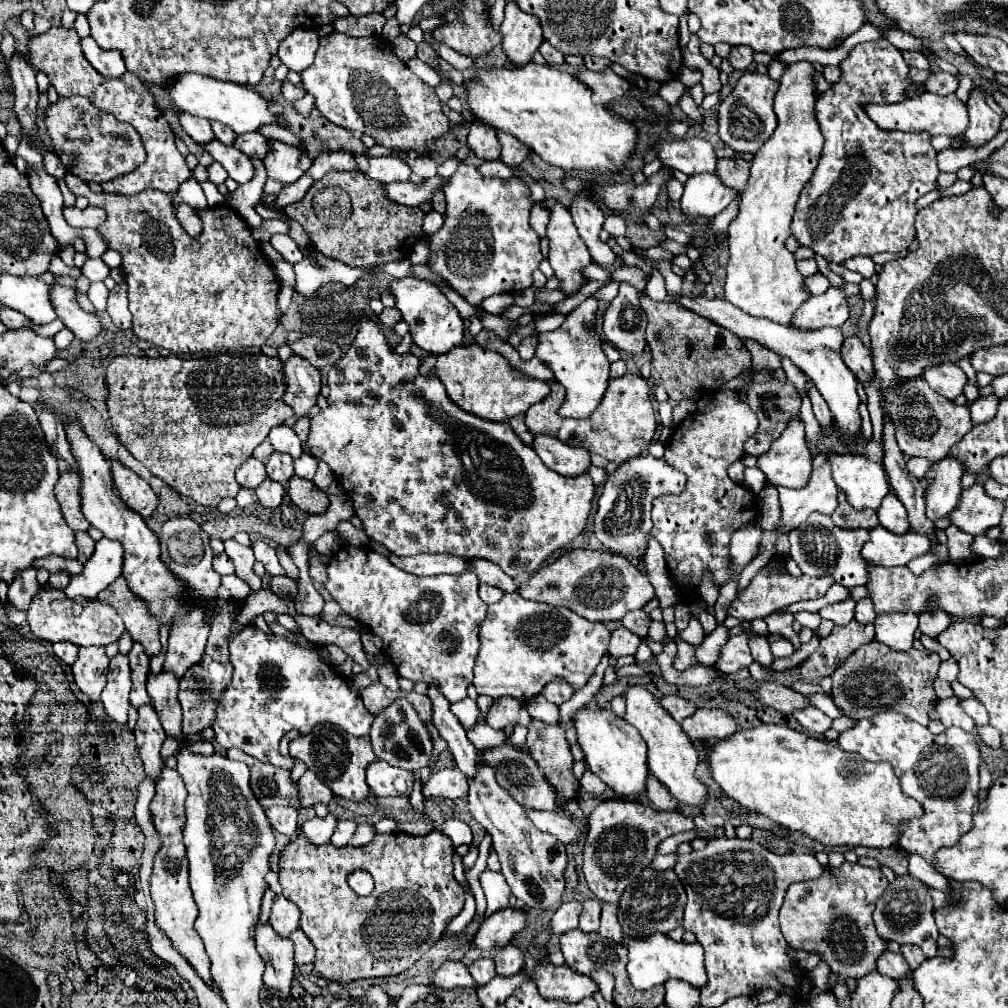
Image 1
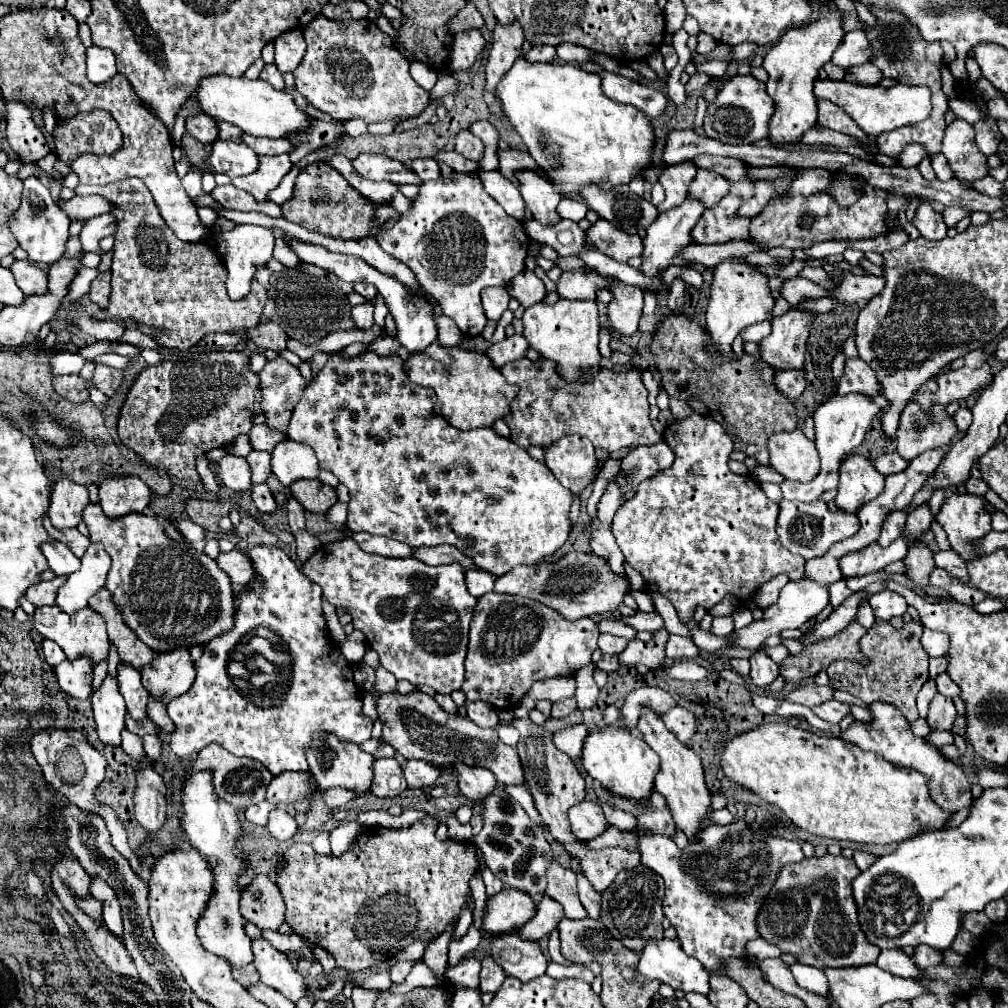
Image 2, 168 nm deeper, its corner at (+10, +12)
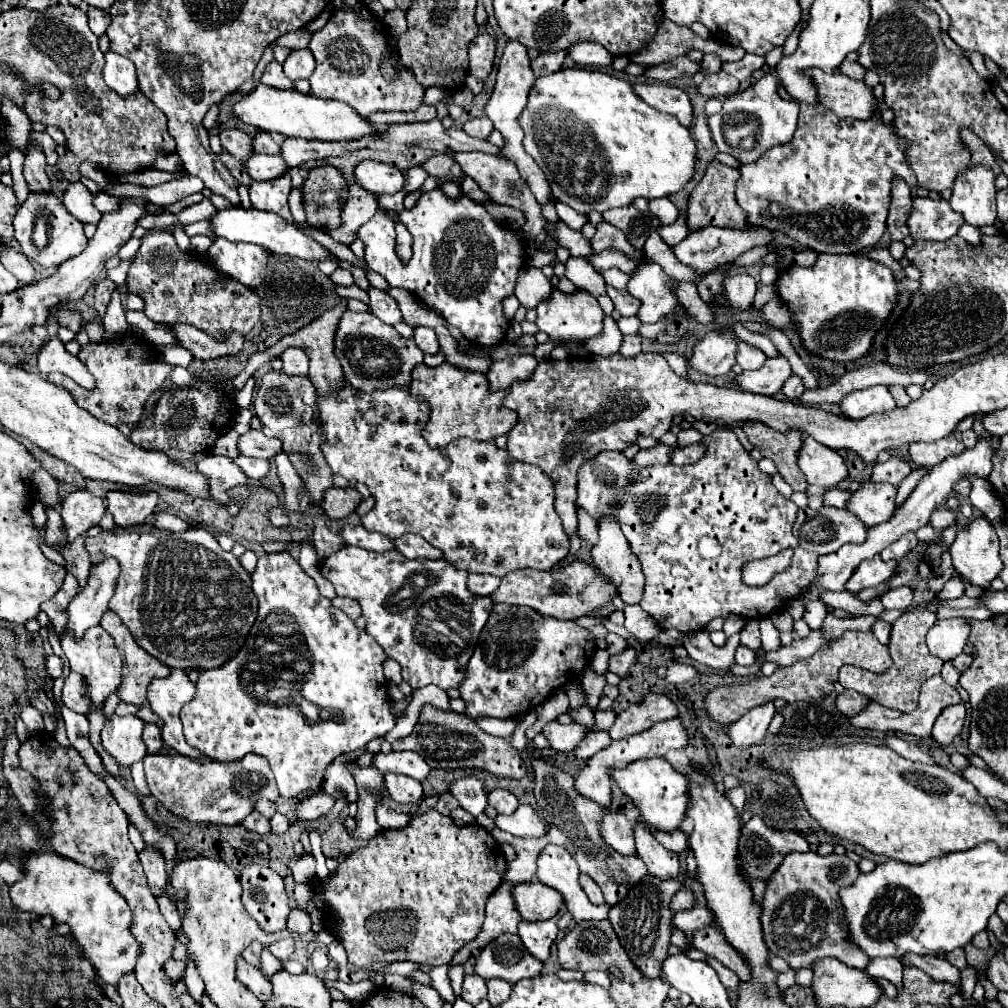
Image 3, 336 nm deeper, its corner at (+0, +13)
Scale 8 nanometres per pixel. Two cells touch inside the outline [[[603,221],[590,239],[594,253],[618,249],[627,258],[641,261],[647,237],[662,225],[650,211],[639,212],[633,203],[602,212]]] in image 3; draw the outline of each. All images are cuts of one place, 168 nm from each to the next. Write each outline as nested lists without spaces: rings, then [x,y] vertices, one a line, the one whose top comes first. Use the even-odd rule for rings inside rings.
[[[633,203],[602,212],[605,222],[620,228],[629,242],[636,248],[644,249],[647,237],[662,225],[650,211],[639,212]]]
[[[604,219],[597,224],[595,235],[590,239],[590,245],[594,253],[603,252],[604,249],[618,249],[619,252],[626,253],[627,258],[635,261],[641,261],[644,258],[644,249],[633,246],[620,228],[612,226]]]

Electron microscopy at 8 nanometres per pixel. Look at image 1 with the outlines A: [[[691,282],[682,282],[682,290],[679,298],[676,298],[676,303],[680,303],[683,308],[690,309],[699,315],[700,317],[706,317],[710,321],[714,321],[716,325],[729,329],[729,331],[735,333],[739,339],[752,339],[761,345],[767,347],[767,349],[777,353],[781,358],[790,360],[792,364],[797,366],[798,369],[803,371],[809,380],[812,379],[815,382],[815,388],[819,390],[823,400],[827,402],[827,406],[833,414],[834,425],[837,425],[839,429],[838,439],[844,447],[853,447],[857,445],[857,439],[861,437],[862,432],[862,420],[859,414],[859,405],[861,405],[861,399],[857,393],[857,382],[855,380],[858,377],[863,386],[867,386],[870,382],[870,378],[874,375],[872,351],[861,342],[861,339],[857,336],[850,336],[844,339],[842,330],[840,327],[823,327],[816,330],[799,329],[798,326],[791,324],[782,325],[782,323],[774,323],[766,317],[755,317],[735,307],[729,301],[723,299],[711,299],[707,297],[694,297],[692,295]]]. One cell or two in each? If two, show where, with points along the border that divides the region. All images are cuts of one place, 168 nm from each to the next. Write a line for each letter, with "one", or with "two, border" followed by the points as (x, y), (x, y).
A: two, border (844, 339), (840, 346), (842, 361), (856, 376)

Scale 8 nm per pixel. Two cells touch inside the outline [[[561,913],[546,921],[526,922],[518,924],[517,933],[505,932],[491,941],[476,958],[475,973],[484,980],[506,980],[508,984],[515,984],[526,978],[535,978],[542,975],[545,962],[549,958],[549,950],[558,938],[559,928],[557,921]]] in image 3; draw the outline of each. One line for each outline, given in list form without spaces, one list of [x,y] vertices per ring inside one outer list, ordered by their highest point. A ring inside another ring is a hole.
[[[561,913],[546,921],[526,922],[521,921],[518,924],[517,934],[532,956],[536,959],[542,960],[544,963],[549,958],[549,950],[552,944],[558,938],[559,928],[557,921]]]
[[[505,932],[491,941],[476,958],[475,973],[484,980],[506,980],[515,984],[542,975],[545,963],[524,948],[517,933]]]

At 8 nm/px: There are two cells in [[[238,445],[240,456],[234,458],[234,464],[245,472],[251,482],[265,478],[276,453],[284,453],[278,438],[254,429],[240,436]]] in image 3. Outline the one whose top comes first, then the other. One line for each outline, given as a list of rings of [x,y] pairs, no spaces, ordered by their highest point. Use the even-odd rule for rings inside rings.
[[[251,429],[239,438],[240,455],[272,461],[276,453],[284,453],[278,438],[267,436],[259,430]]]
[[[244,455],[234,458],[234,464],[245,472],[245,475],[250,478],[251,482],[261,481],[261,479],[267,476],[270,470],[269,460],[255,459],[253,457],[247,457]]]

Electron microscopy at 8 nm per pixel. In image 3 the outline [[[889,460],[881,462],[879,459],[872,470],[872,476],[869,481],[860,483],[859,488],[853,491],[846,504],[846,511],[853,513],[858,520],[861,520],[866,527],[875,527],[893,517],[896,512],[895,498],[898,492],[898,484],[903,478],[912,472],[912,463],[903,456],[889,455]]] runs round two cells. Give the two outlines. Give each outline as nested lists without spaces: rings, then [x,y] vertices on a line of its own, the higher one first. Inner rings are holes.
[[[899,454],[889,455],[888,457],[889,460],[885,460],[885,462],[881,462],[882,459],[876,461],[870,480],[898,487],[901,480],[912,472],[912,463],[905,456],[899,458]]]
[[[863,481],[852,492],[846,511],[853,513],[868,528],[878,526],[892,518],[896,512],[897,492],[898,487],[892,484]]]

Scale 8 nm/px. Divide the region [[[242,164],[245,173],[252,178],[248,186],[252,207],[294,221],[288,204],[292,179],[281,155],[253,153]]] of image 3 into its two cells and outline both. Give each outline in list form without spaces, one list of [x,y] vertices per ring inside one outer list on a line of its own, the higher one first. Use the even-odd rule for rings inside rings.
[[[253,153],[242,161],[245,173],[252,180],[272,180],[286,174],[289,169],[281,155]]]
[[[290,171],[272,180],[252,180],[249,187],[252,207],[275,215],[291,222],[292,218],[288,197],[292,191]]]

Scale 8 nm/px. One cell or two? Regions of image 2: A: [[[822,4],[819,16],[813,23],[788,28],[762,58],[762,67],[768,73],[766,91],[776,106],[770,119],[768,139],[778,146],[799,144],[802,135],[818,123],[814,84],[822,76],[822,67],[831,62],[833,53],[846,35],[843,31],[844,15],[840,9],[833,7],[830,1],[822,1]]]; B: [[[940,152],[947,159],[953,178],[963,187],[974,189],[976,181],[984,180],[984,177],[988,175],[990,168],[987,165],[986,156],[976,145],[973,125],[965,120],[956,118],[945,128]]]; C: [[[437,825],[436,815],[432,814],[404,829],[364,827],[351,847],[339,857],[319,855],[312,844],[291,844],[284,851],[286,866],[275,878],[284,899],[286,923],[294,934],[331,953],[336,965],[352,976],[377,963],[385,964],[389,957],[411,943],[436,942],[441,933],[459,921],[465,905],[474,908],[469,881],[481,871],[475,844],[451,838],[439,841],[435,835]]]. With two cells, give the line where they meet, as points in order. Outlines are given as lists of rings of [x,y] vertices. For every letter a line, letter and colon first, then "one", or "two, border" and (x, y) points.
A: one
B: one
C: one

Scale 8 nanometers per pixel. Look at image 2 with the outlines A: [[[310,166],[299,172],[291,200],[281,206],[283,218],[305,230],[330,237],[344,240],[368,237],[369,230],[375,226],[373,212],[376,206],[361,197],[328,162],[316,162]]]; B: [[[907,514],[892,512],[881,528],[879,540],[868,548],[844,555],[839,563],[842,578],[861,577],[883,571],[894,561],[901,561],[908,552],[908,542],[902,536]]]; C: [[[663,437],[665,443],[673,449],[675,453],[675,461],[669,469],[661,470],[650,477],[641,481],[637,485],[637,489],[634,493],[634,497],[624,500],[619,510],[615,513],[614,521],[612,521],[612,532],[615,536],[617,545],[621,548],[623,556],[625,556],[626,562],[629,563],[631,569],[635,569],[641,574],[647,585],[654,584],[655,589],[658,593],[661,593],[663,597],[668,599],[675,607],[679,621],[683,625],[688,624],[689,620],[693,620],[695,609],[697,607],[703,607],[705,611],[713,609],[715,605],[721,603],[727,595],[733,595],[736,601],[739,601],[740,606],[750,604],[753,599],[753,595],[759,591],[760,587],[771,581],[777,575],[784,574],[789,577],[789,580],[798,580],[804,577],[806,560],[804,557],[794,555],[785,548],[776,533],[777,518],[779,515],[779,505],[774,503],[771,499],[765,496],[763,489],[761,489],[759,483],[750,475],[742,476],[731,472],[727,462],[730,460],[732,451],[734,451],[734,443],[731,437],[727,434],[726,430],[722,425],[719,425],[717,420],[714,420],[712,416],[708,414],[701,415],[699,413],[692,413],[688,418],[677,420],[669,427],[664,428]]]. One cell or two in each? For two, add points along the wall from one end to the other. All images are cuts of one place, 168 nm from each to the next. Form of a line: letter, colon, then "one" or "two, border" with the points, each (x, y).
A: one
B: two, border (901, 536), (899, 535), (886, 547), (882, 547), (875, 542)
C: one

